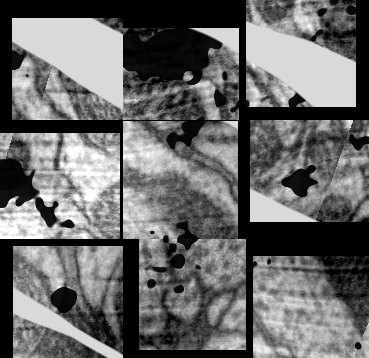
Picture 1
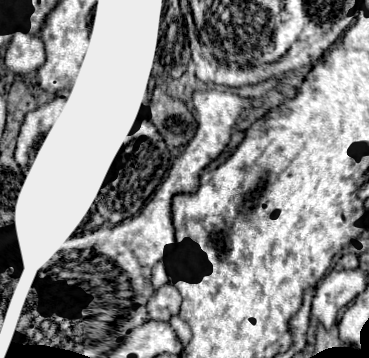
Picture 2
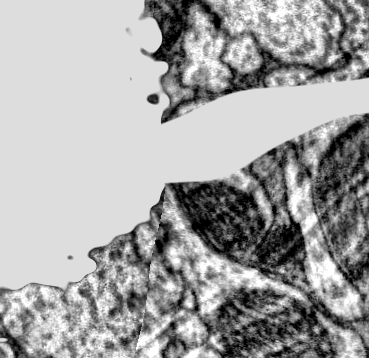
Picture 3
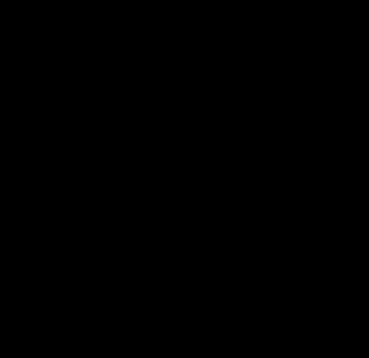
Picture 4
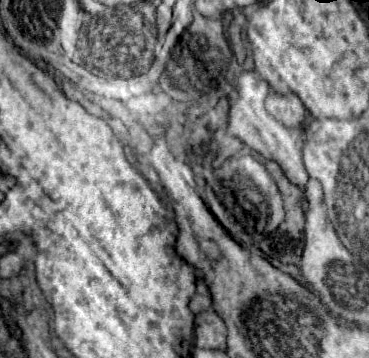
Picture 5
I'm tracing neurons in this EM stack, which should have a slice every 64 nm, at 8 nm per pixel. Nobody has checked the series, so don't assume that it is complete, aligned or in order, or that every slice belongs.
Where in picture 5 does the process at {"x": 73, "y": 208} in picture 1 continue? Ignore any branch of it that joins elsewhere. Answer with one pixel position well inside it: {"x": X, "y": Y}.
{"x": 210, "y": 333}

